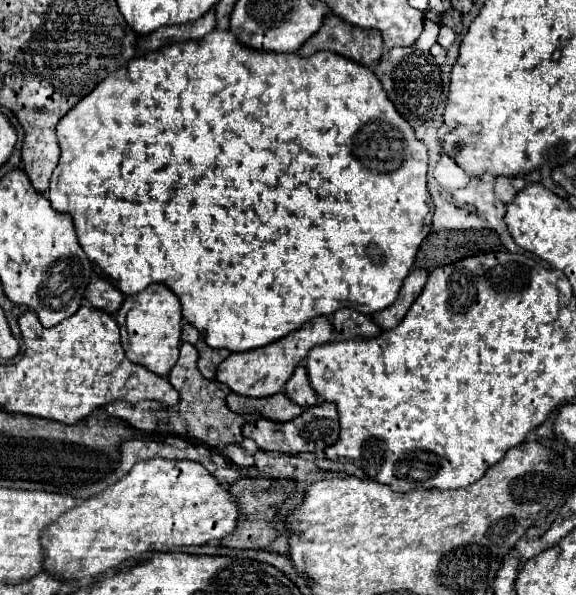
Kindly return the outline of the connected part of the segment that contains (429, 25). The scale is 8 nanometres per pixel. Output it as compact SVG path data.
M425 20L425 28L423 28L423 32L421 32L414 47L421 52L428 52L430 47L436 43L437 34L439 34L439 24L435 24L431 20Z

